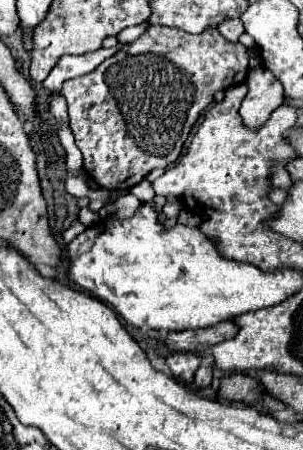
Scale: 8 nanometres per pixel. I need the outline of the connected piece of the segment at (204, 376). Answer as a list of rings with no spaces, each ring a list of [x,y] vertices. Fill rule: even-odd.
[[[199,366],[199,370],[195,372],[193,382],[195,382],[199,388],[205,388],[205,386],[211,384],[211,374],[213,374],[213,368],[211,368],[211,366]]]

